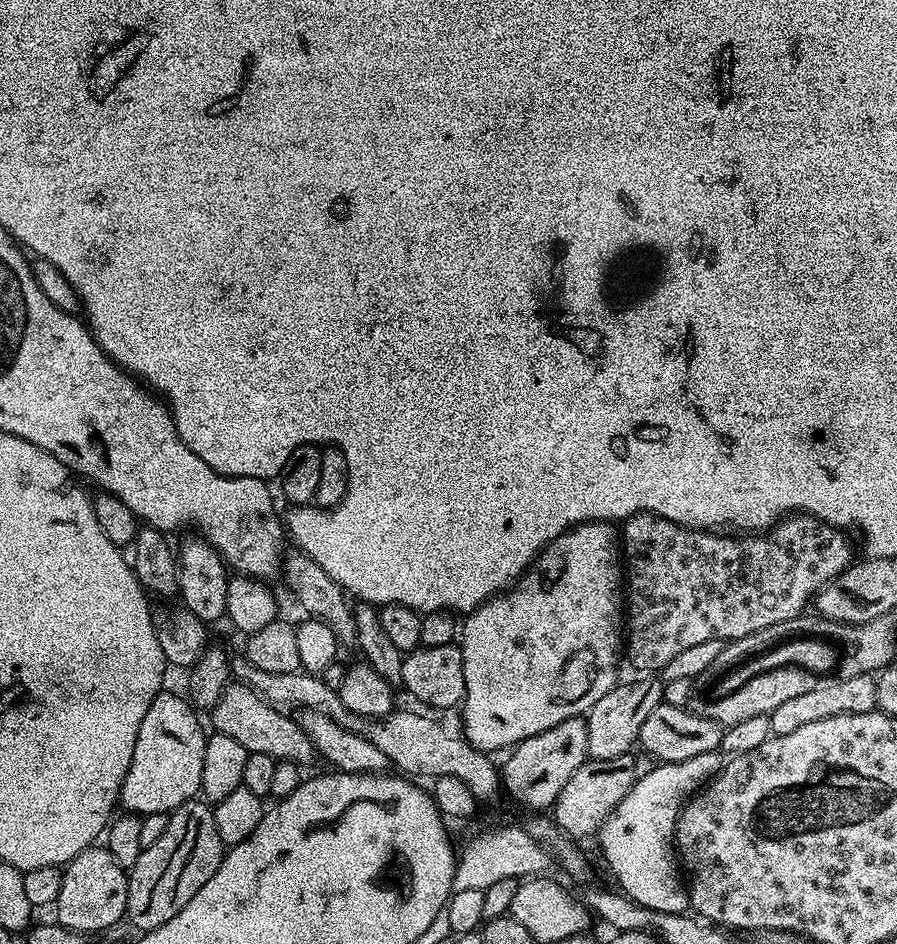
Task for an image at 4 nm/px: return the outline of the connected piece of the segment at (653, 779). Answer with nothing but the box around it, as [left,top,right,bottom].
[598,751,725,914]

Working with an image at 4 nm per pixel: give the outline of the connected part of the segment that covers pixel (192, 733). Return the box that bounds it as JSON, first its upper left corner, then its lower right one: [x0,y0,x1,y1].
[119,691,206,817]

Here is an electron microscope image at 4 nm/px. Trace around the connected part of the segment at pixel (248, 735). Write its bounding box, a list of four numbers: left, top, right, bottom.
[210,682,314,766]

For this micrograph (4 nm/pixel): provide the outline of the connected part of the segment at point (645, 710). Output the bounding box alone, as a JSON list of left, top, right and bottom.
[586,678,662,760]

